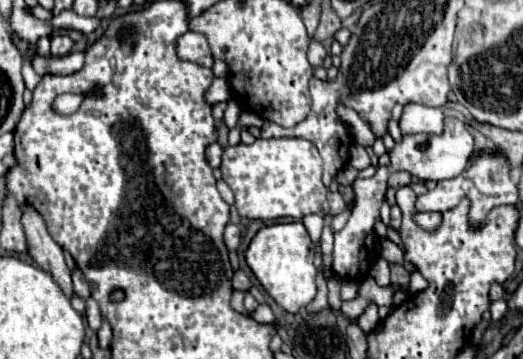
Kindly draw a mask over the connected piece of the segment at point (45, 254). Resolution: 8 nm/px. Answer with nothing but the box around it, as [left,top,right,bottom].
[21,201,73,297]

